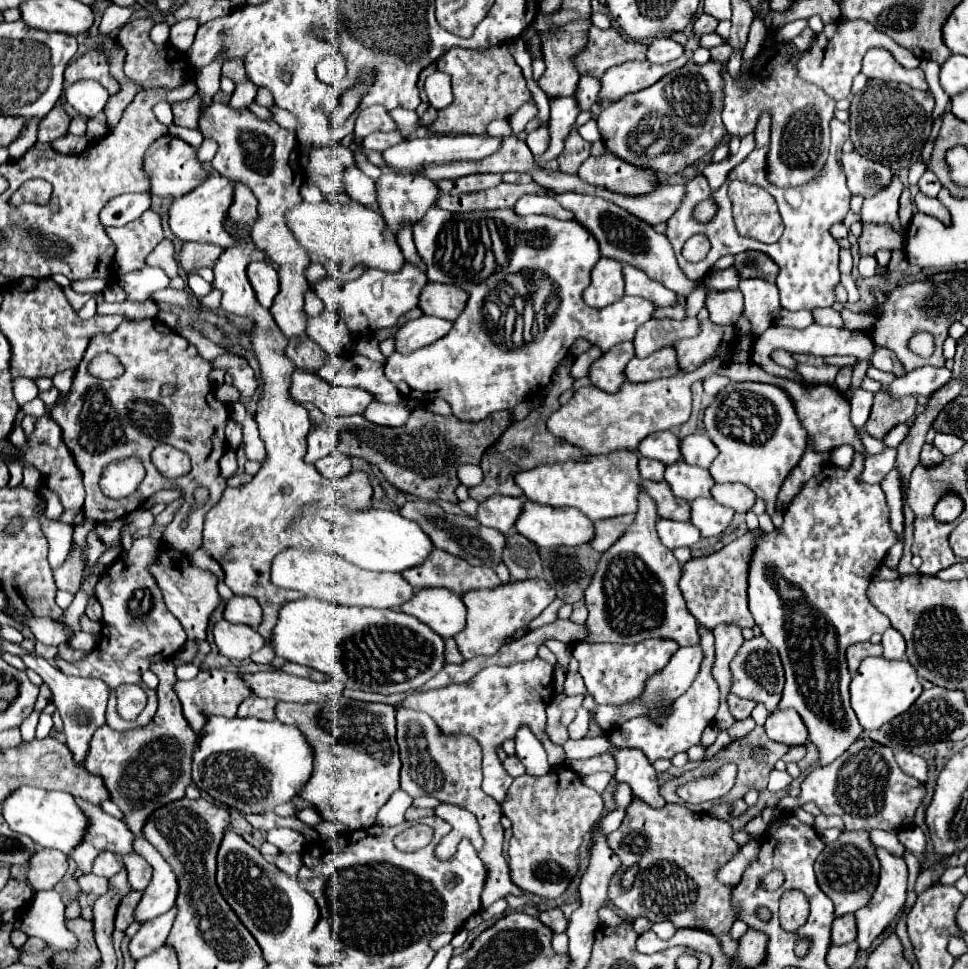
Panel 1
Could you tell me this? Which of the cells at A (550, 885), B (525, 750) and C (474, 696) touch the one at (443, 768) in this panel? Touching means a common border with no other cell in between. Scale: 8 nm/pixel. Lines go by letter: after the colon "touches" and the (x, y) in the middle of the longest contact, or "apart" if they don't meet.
A: touches (512, 880)
B: apart
C: touches (459, 733)

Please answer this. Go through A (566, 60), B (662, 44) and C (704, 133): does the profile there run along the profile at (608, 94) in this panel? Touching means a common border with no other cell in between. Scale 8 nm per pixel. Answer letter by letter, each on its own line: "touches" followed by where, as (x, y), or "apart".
A: apart
B: touches (663, 63)
C: touches (650, 85)

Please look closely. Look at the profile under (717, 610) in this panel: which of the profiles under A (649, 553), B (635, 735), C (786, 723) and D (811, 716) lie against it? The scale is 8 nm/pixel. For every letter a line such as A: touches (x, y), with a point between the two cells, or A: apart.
A: touches (684, 598)
B: touches (705, 626)
C: apart
D: touches (747, 581)

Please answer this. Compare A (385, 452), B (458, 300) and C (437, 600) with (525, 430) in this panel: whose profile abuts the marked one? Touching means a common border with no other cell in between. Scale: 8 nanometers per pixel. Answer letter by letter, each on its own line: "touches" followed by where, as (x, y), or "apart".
A: touches (493, 443)
B: apart
C: apart

